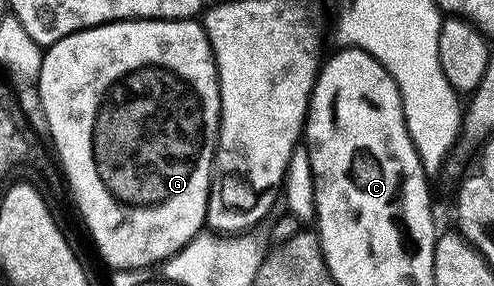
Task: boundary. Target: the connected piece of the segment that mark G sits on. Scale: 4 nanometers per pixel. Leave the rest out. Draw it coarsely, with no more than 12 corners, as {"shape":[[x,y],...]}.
{"shape":[[203,25],[43,51],[40,109],[116,270],[205,229],[220,80]]}

